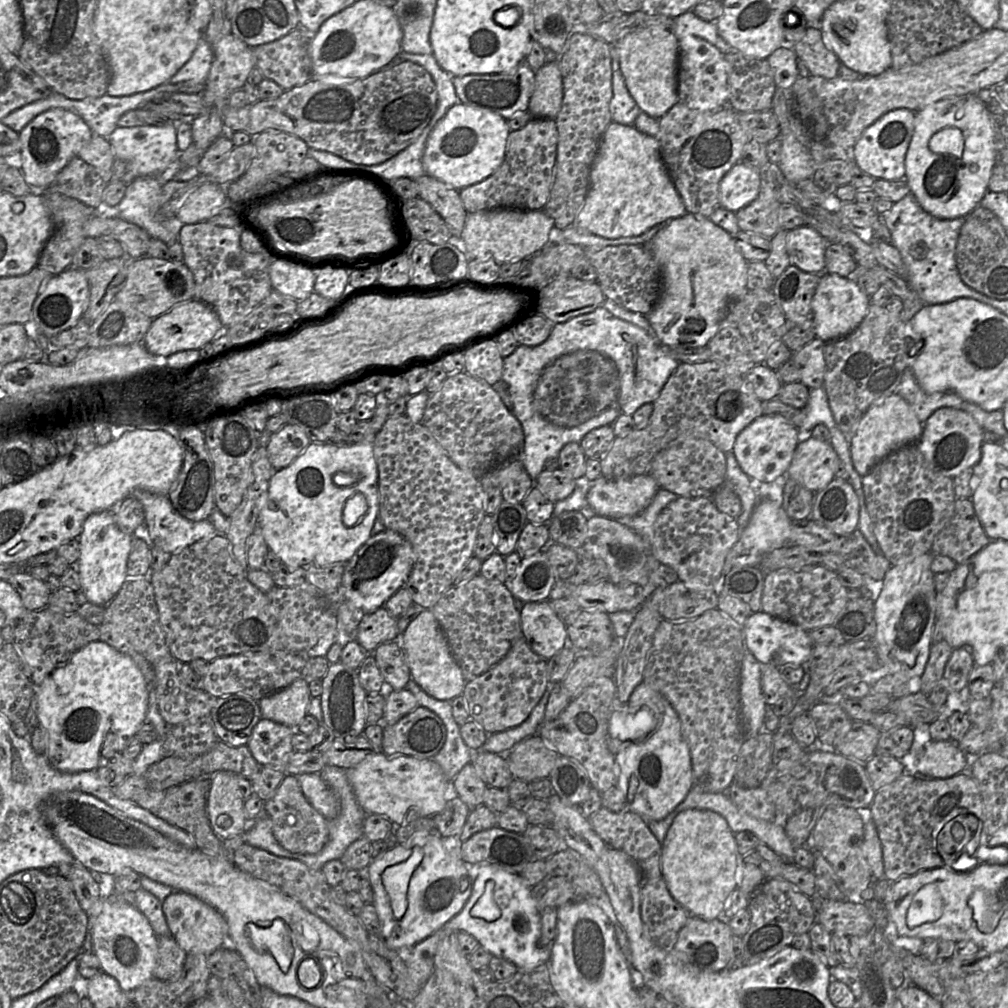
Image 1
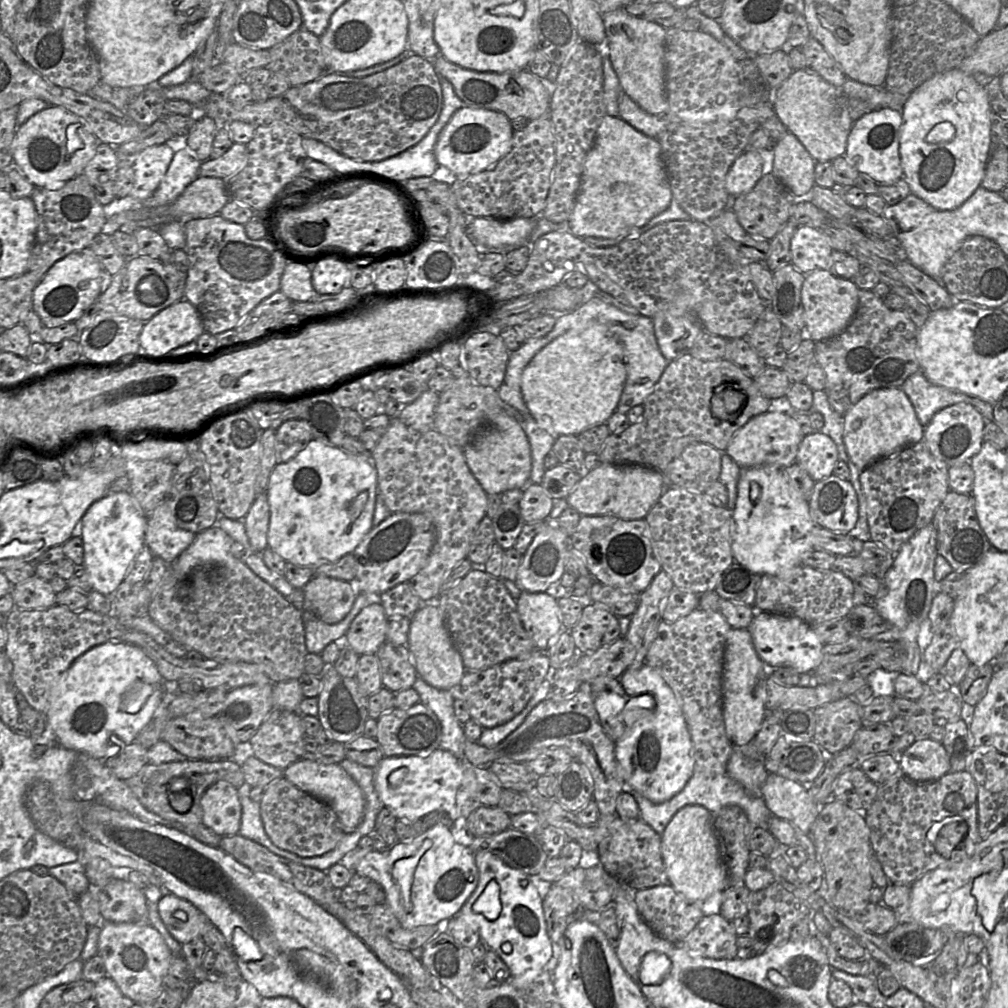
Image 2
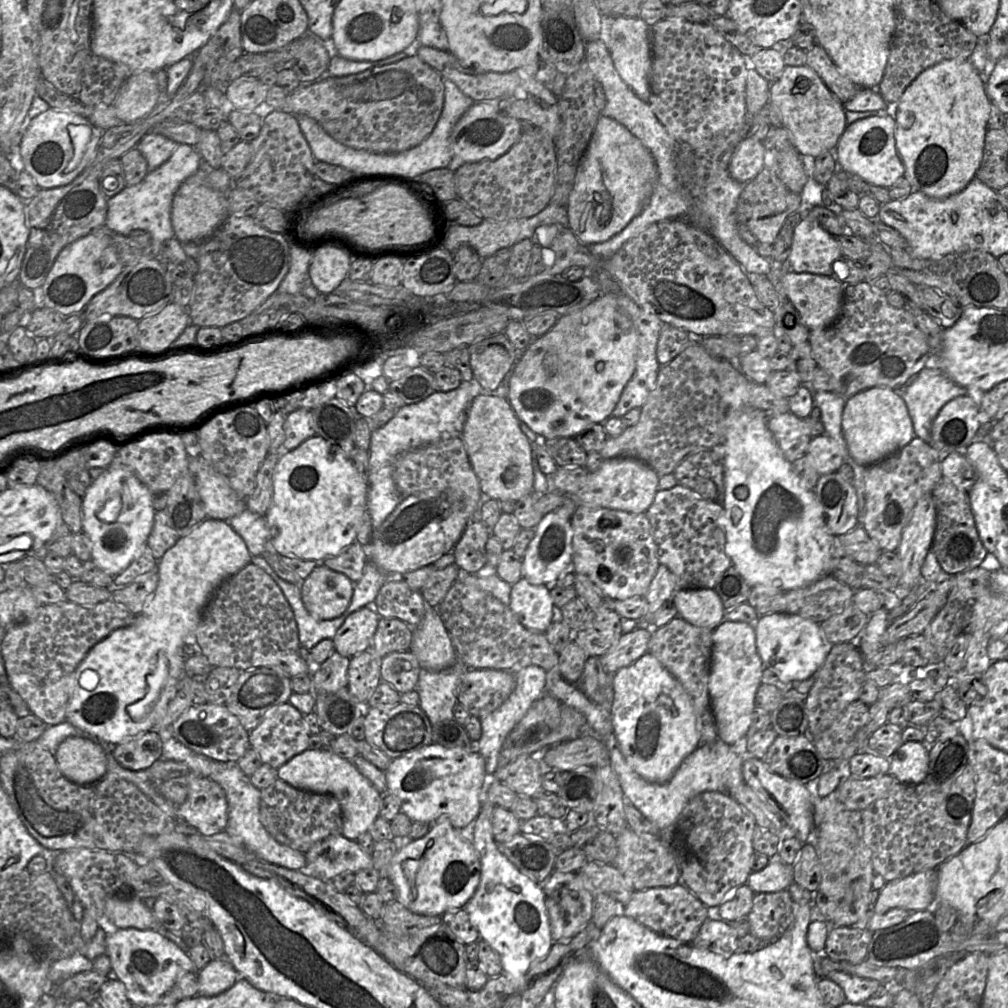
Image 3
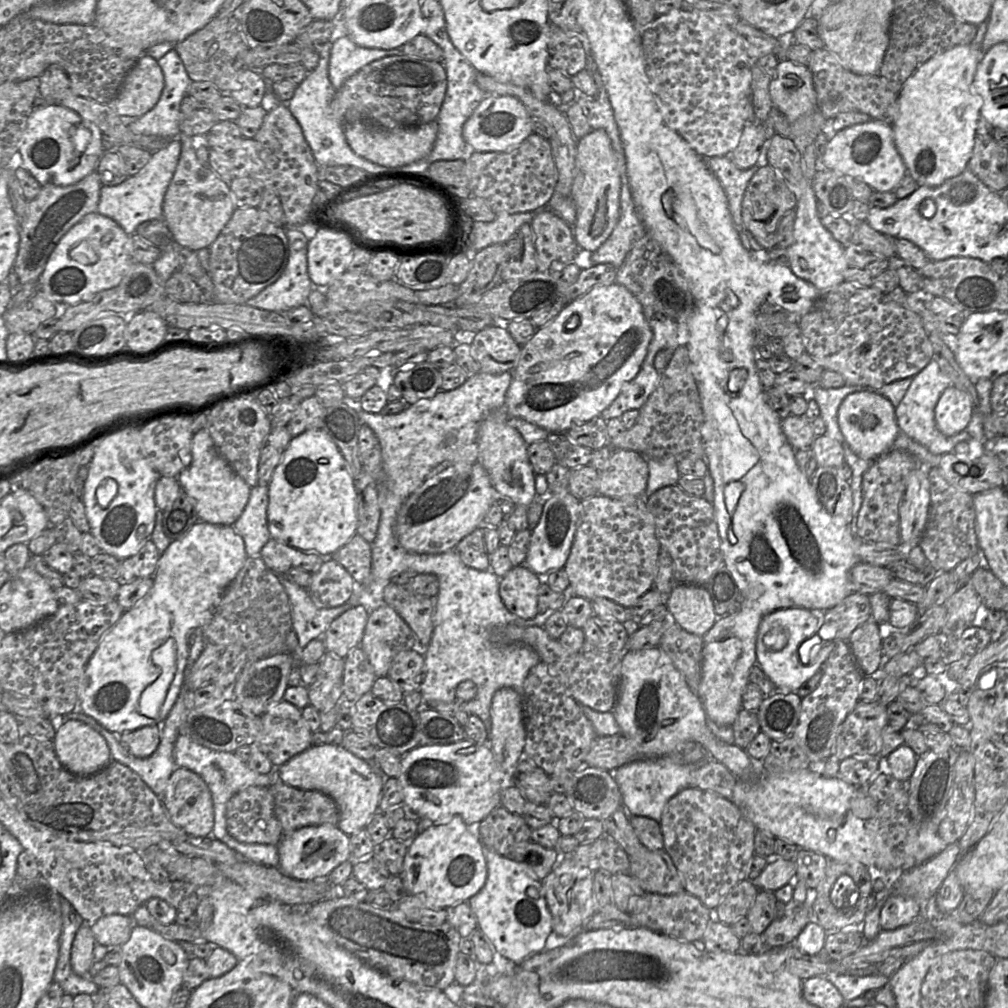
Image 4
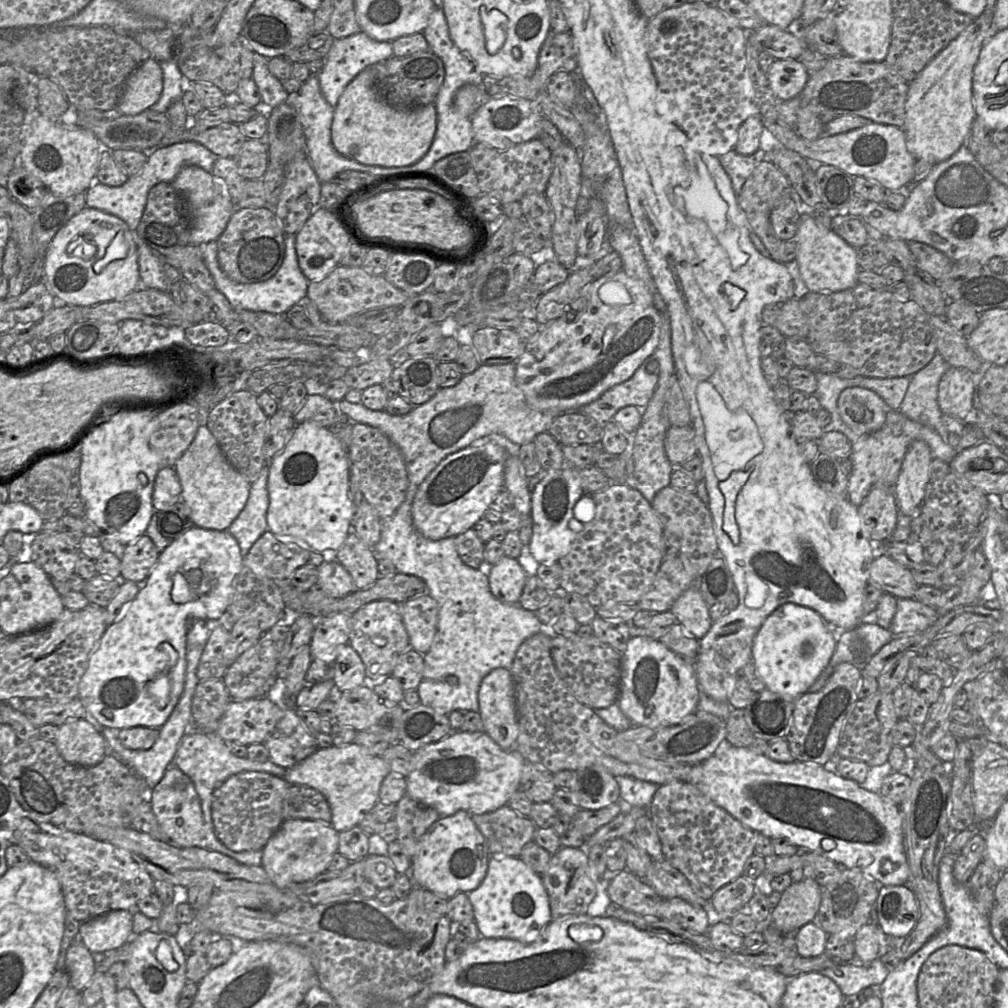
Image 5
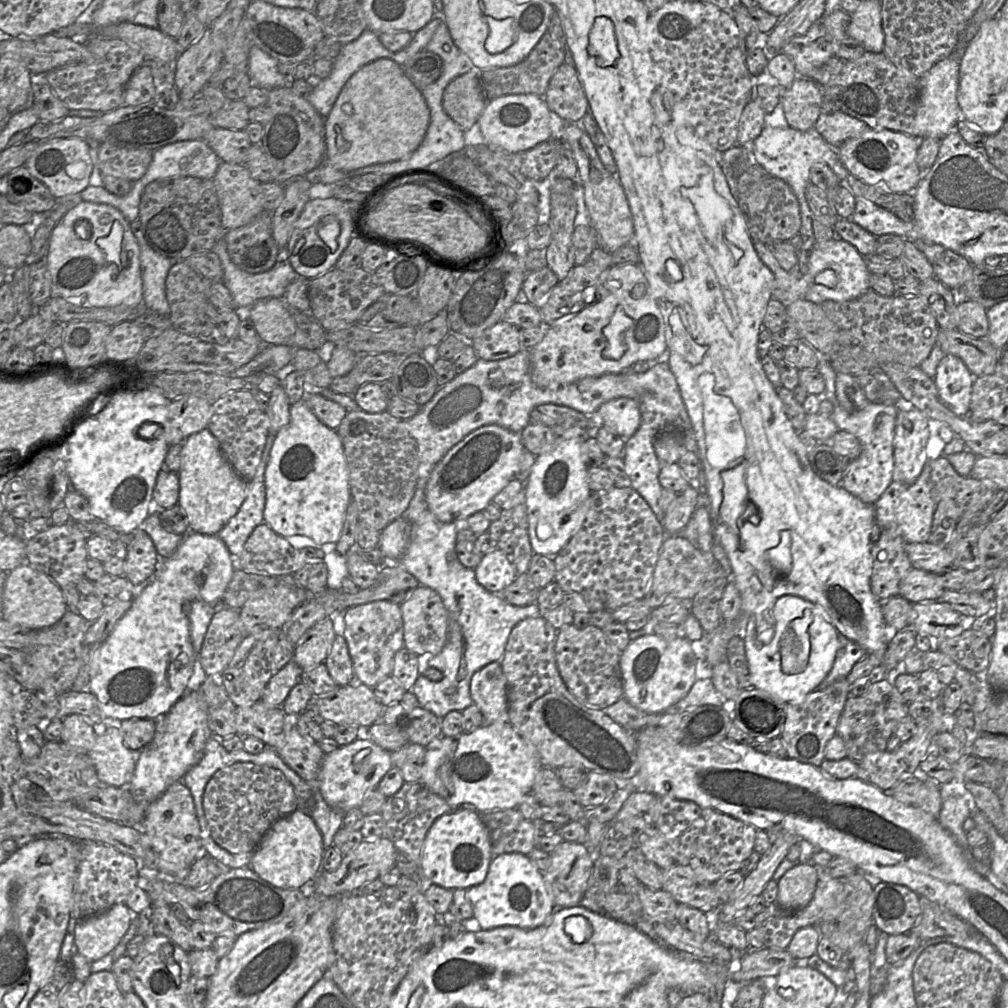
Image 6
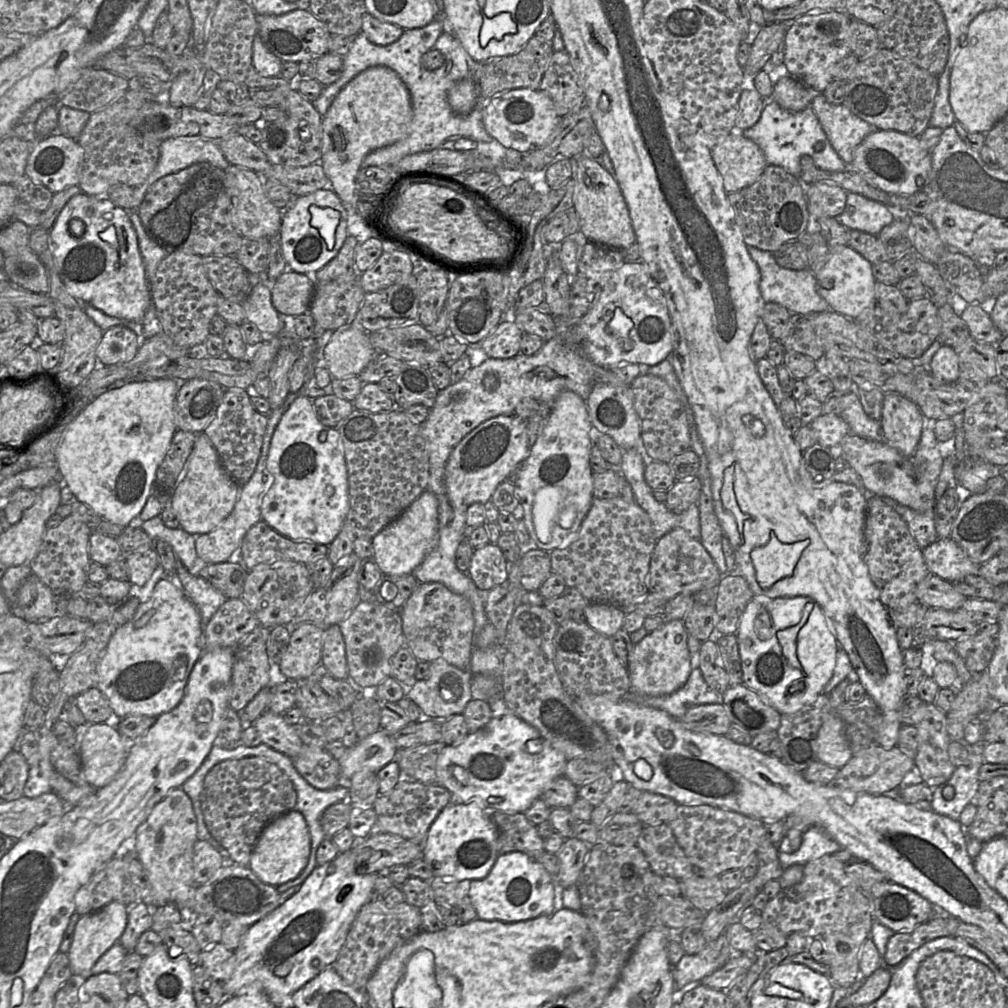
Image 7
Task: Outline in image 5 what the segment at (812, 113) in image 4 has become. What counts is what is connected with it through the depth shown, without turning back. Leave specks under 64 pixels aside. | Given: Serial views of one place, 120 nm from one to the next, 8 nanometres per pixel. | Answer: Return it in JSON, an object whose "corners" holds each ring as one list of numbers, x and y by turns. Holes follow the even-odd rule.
{"corners":[[775,59,767,72,767,77,772,94,788,101,803,91,809,73,798,59]]}

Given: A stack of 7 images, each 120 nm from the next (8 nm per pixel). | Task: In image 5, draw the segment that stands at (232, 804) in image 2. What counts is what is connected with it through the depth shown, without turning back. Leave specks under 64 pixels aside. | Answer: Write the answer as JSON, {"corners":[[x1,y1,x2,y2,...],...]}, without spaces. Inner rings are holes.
{"corners":[[171,765,162,780,150,791,150,805,169,842,184,848,203,847,205,822,201,800,191,778,176,765]]}

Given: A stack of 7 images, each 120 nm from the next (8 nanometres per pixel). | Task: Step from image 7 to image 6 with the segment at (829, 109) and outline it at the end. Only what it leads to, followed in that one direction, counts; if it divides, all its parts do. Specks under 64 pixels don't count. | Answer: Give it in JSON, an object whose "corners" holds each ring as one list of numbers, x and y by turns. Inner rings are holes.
{"corners":[[842,111,821,113,815,129,833,148,838,148,848,139,858,137,868,129,863,121,849,116]]}

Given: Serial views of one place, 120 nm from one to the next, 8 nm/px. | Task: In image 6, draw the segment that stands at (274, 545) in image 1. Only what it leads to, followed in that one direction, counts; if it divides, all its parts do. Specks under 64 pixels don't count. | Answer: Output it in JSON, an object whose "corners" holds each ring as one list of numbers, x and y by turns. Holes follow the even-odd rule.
{"corners":[[306,399,290,406,290,422,276,433,265,471,266,504,264,522,278,535,304,535,318,545,337,543,352,497,349,468,342,439,337,430,323,424,309,408]]}

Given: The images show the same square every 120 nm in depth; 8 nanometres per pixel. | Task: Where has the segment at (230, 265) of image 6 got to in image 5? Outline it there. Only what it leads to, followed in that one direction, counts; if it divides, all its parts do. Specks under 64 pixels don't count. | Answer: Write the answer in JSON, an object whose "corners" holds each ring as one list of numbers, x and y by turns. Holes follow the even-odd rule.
{"corners":[[285,234,285,256,278,271,268,280,255,283,238,283,231,280,222,270,218,261,218,243,213,240,200,244,202,260,208,268,215,287,221,291,235,310,261,311,273,314,286,314,294,305,300,303,307,297,309,281,301,271,296,249,296,234]]}

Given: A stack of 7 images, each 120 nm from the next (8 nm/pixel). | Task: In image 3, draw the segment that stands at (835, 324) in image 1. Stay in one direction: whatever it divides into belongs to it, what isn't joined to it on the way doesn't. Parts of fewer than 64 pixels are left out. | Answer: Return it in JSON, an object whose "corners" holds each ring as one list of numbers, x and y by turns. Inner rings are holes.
{"corners":[[792,270,782,277,784,291,810,330,832,325,841,312,844,288,834,278]]}

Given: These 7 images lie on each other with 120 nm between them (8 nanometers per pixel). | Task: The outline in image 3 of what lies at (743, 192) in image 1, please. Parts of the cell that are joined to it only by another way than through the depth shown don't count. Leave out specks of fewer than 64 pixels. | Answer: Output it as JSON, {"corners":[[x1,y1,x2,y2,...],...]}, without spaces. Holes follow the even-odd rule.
{"corners":[[747,135,736,148,729,164,729,174,737,182,747,184,765,167,765,148,761,141]]}

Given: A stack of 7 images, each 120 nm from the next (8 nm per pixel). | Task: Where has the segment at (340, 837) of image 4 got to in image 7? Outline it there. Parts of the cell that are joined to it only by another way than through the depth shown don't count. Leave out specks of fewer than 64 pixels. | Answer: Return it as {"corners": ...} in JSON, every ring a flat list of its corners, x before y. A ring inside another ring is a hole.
{"corners":[[292,810,265,826,251,853,248,867,263,883,277,887,299,876,307,865,310,850,307,822,299,811]]}

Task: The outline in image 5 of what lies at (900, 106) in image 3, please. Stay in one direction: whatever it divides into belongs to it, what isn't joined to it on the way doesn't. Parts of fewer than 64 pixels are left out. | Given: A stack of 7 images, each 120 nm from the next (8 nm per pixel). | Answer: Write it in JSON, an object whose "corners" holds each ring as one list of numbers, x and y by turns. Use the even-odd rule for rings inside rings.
{"corners":[[986,10,944,47,909,83,905,103,905,132,907,149,915,159,936,164,949,159,966,144,970,128,976,118,972,76,980,50,987,39,993,21,993,11]]}

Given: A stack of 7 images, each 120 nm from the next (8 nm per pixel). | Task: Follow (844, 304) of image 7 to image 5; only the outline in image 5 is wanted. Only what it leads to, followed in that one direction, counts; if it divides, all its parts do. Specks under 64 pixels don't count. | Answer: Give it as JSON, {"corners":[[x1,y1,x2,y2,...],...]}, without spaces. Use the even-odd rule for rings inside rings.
{"corners":[[811,211,802,212,798,232,796,264,804,289,808,292,839,292,858,284,860,271,856,249,847,244,832,229,819,225]]}

